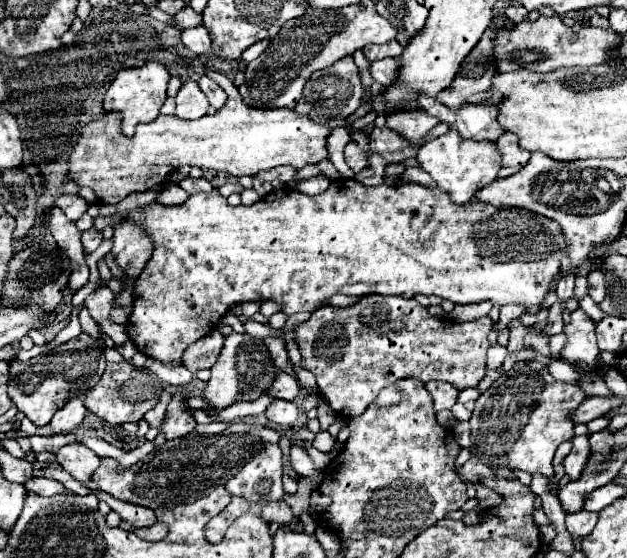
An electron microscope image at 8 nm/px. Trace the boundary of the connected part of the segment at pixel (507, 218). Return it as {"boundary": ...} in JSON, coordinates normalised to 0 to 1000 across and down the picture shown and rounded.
{"boundary":[[[536,321],[526,328],[526,335],[510,346],[510,349],[485,349],[472,339],[463,335],[450,335],[440,342],[431,342],[424,353],[418,353],[411,364],[389,371],[367,371],[360,364],[357,353],[348,349],[348,342],[335,342],[335,346],[313,346],[303,349],[300,360],[293,367],[284,371],[262,371],[255,364],[239,364],[233,371],[220,371],[201,385],[179,385],[179,389],[156,389],[150,396],[153,410],[166,410],[169,403],[185,403],[195,392],[214,392],[246,432],[246,453],[242,464],[236,468],[236,475],[226,486],[226,500],[217,500],[214,507],[214,547],[211,547],[211,561],[204,568],[201,579],[201,593],[207,611],[217,618],[217,625],[242,643],[252,647],[287,647],[290,633],[297,629],[297,622],[316,608],[322,608],[329,597],[335,597],[354,572],[354,565],[383,543],[392,539],[440,539],[450,550],[450,561],[466,565],[466,561],[478,561],[478,557],[501,557],[514,547],[514,539],[526,536],[536,525],[545,529],[561,529],[561,532],[581,532],[581,529],[638,529],[648,536],[657,536],[663,529],[695,529],[705,536],[715,536],[721,543],[759,543],[759,539],[772,539],[778,536],[788,547],[810,547],[810,543],[829,543],[842,550],[842,561],[858,561],[861,557],[861,543],[864,536],[874,529],[874,514],[884,500],[884,493],[893,482],[893,464],[900,457],[900,421],[893,418],[893,403],[858,385],[858,382],[845,382],[839,375],[826,375],[826,371],[788,371],[788,367],[775,367],[769,360],[746,360],[740,367],[724,367],[718,360],[718,349],[708,339],[686,339],[686,335],[673,335],[667,328],[654,328],[644,321],[612,321],[603,335],[587,335],[577,332],[568,321]]]}

